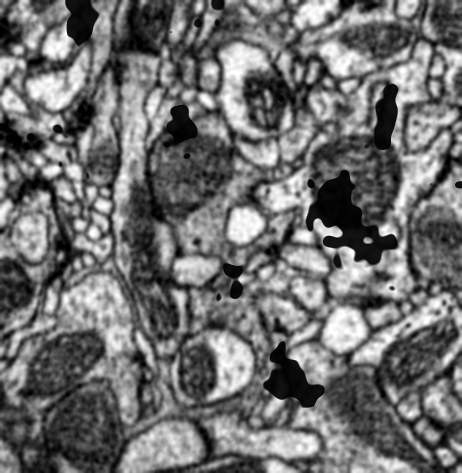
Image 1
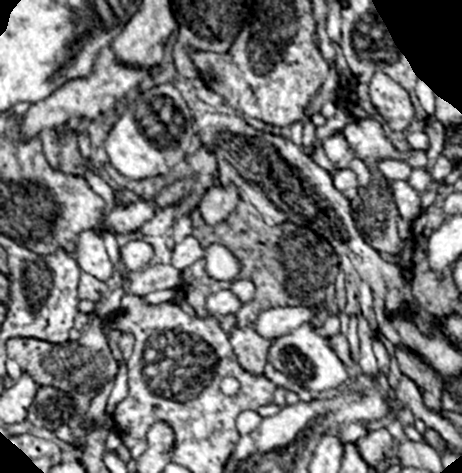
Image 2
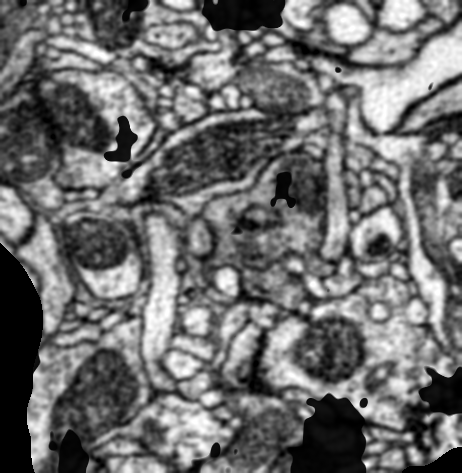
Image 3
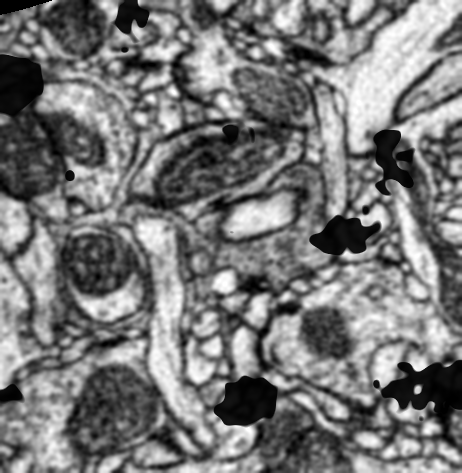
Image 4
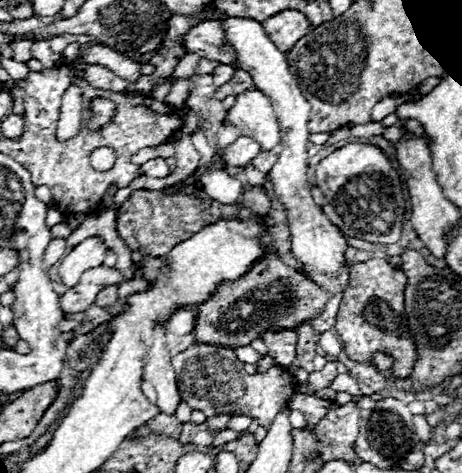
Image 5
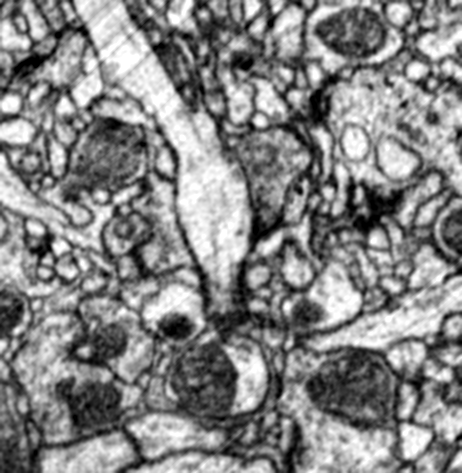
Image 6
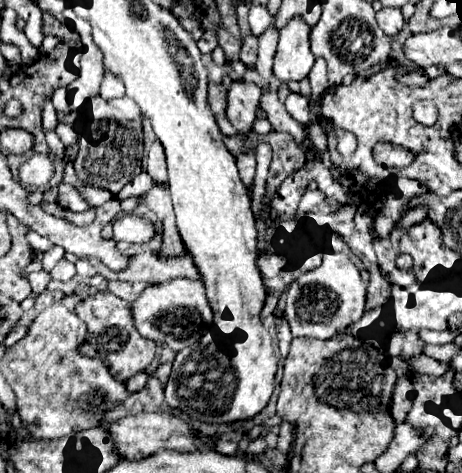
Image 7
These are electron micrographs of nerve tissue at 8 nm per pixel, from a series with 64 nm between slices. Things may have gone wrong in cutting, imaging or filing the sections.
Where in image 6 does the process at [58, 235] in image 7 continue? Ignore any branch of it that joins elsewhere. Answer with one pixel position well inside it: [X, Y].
[5, 186]

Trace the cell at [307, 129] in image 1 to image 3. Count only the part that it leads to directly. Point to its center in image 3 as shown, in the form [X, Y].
[346, 280]

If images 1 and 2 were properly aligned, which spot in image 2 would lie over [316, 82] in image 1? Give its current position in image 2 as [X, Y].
[273, 408]

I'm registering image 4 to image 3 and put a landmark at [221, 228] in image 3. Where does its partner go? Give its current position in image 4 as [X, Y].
[218, 234]

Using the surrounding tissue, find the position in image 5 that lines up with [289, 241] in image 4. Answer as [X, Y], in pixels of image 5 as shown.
[173, 229]

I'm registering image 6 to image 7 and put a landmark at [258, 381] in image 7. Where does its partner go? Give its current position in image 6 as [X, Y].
[254, 385]

